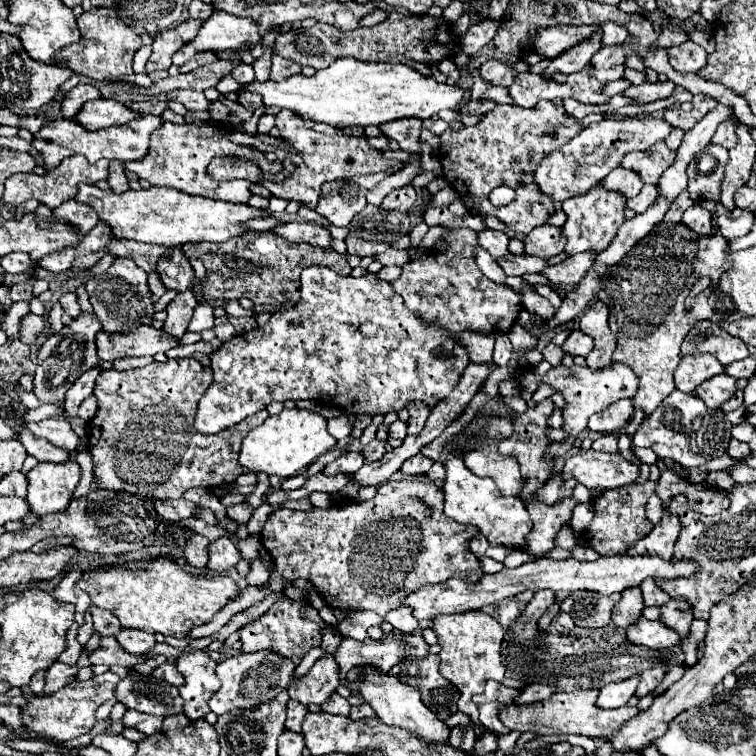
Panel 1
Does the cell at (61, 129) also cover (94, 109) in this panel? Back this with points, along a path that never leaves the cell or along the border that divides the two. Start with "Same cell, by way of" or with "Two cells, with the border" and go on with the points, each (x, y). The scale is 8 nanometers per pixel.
Two cells, with the border (74, 119), (85, 130), (94, 133), (94, 131), (107, 129), (111, 126), (127, 124), (127, 122), (130, 122), (131, 120), (138, 118), (140, 115)

